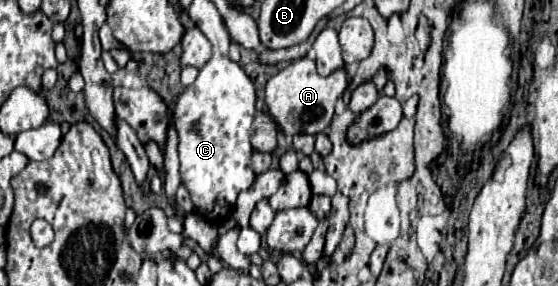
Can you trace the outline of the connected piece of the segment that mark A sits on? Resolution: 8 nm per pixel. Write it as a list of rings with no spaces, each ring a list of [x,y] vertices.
[[[303,56],[299,60],[293,60],[287,68],[283,68],[279,74],[271,76],[265,86],[265,102],[269,106],[269,114],[275,118],[283,134],[319,134],[325,132],[335,102],[343,96],[343,92],[349,88],[349,76],[347,66],[337,68],[329,76],[321,76],[317,72],[317,66],[311,58]]]

